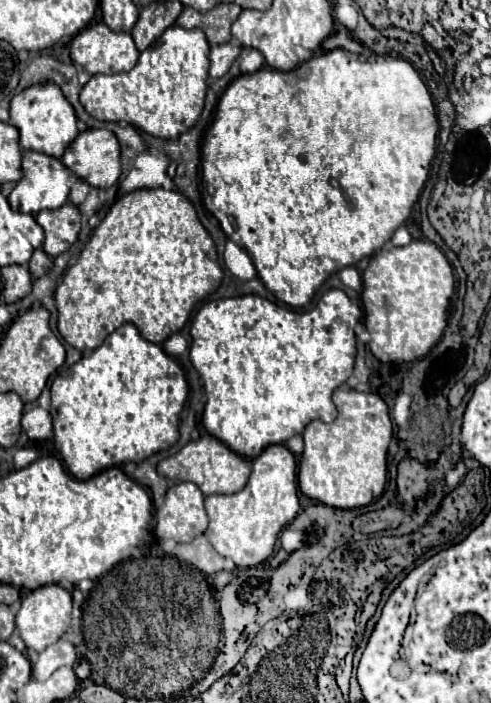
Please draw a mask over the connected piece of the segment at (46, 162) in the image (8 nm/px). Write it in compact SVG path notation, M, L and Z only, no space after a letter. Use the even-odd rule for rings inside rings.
M24 151L24 155L22 155L22 171L24 171L24 177L12 189L12 193L8 197L8 203L10 203L10 207L14 211L30 213L30 215L36 215L42 209L58 209L58 207L62 207L68 201L70 187L78 181L78 177L70 169L66 169L66 165L60 159L38 153L38 151Z

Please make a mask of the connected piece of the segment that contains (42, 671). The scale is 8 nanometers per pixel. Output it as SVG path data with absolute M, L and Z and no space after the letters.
M60 639L58 643L46 647L38 653L38 661L32 665L32 677L36 681L46 681L58 667L74 665L76 663L76 649L72 643Z

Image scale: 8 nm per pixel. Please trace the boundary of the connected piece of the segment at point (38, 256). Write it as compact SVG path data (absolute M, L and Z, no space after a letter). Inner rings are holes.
M36 249L30 263L28 263L28 269L30 269L32 277L36 277L36 279L42 277L50 267L52 267L52 259L42 249Z

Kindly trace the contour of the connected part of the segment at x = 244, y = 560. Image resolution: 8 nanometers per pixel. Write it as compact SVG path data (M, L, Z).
M270 445L252 460L252 475L242 491L232 495L210 495L204 501L210 525L204 535L212 547L232 559L238 567L256 567L272 553L282 527L300 511L296 487L296 459L286 445Z

